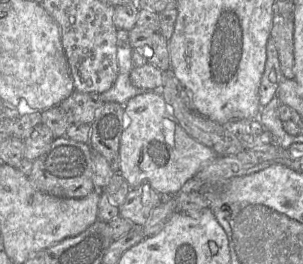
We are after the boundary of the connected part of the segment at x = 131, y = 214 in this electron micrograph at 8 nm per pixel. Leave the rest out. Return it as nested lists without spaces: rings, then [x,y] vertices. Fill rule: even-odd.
[[[143,183],[129,190],[125,201],[119,206],[119,216],[131,221],[134,225],[143,226],[152,210],[163,200],[163,195],[148,183]]]

